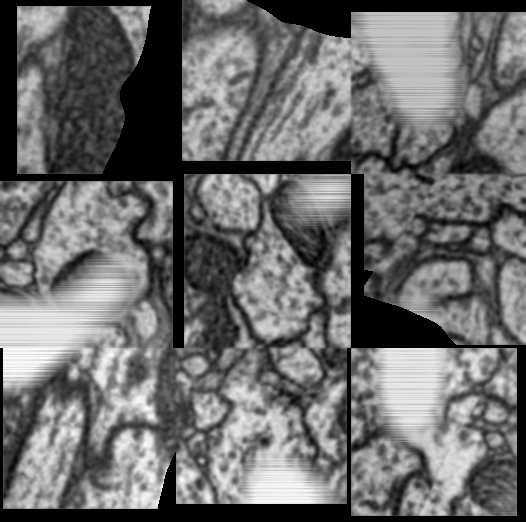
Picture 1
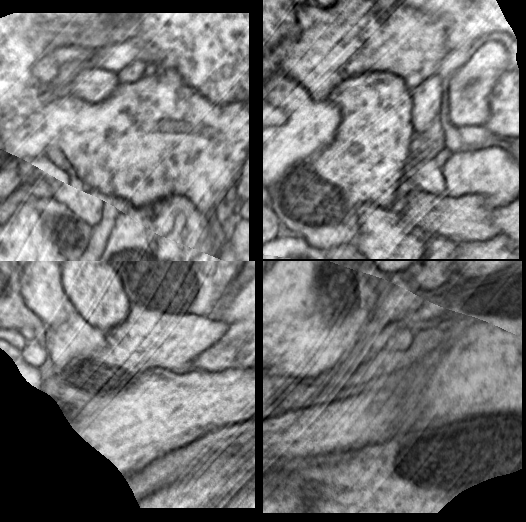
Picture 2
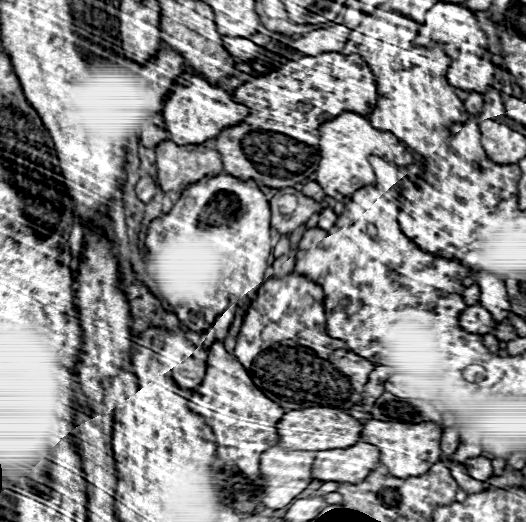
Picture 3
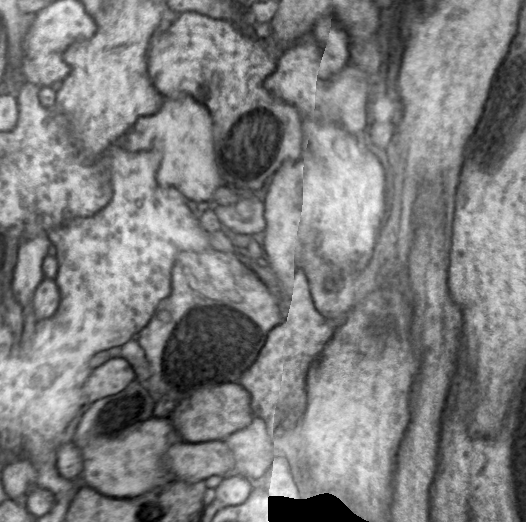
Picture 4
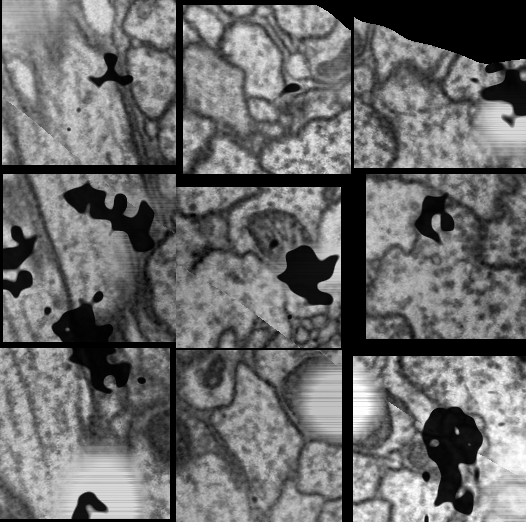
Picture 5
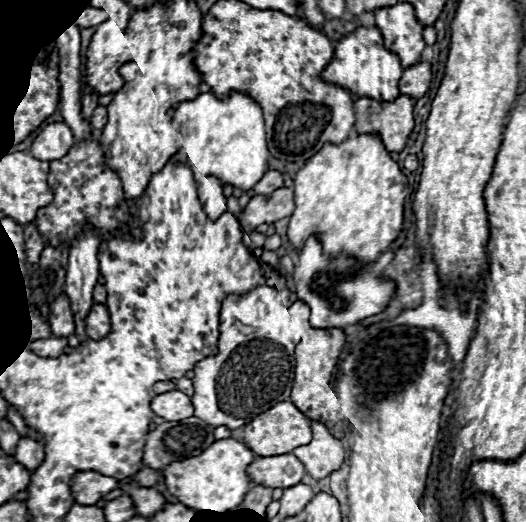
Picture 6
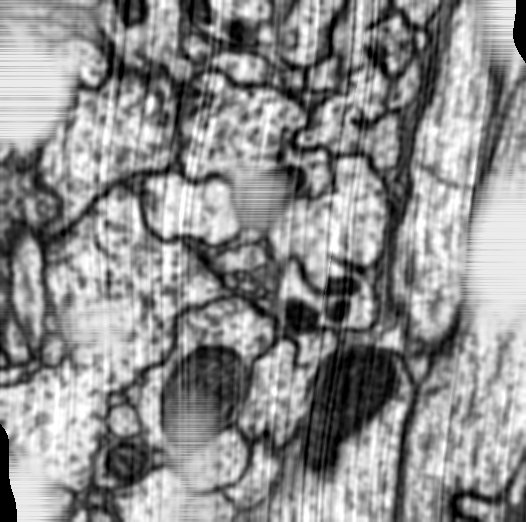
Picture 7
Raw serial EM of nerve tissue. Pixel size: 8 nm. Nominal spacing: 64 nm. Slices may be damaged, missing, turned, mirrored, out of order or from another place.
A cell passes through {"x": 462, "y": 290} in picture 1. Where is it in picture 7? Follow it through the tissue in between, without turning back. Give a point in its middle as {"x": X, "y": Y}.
{"x": 223, "y": 13}

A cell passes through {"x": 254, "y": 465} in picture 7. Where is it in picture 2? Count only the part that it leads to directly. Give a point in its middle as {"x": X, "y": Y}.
{"x": 75, "y": 337}

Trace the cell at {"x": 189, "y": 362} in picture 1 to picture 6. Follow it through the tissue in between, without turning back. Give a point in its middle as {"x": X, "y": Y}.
{"x": 50, "y": 348}

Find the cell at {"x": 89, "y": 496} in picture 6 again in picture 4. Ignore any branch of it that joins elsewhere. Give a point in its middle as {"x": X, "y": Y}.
{"x": 18, "y": 476}

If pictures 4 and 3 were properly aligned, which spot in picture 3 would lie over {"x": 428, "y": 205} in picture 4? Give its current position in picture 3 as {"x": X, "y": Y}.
{"x": 99, "y": 261}

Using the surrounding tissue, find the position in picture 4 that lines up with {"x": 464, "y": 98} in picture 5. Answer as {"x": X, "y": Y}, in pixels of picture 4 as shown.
{"x": 76, "y": 44}

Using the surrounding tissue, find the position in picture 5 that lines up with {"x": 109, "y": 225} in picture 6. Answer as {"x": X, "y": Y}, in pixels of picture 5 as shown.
{"x": 523, "y": 248}

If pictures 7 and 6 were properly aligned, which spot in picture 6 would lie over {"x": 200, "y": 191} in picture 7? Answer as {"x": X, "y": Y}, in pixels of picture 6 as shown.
{"x": 234, "y": 117}

